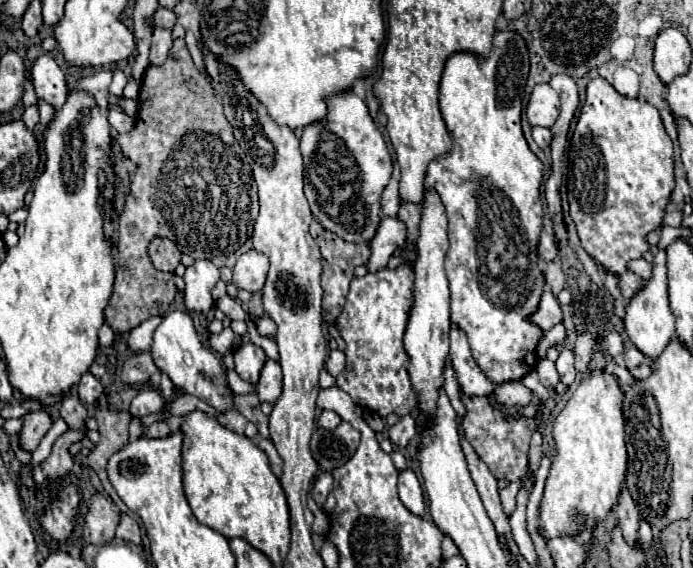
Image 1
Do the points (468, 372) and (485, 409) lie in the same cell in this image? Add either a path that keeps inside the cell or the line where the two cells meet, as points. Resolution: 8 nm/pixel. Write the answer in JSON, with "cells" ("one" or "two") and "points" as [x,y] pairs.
{"cells":"two","points":[[460,391],[463,391],[465,394],[467,394],[468,397],[488,396],[490,398],[493,398]]}

